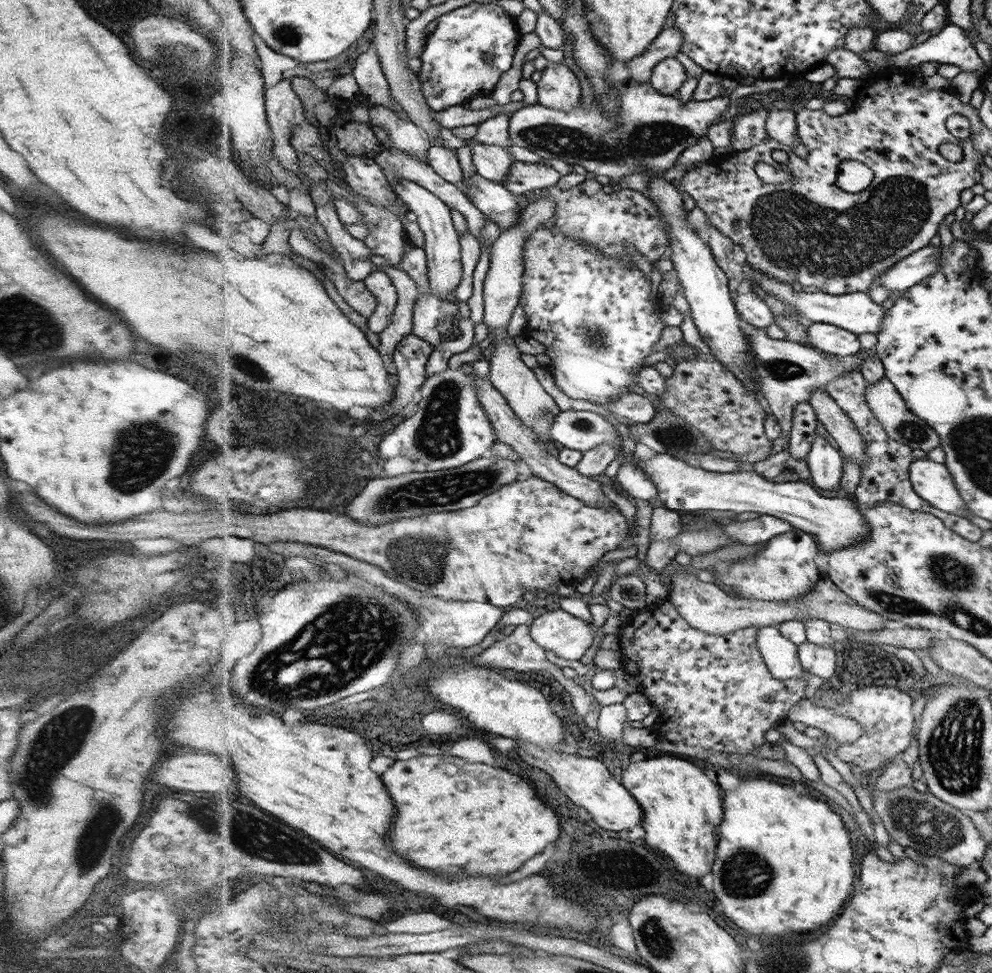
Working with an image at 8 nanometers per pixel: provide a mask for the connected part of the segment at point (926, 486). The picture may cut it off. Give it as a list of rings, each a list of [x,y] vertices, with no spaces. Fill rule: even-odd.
[[[926,457],[914,458],[909,466],[913,489],[934,508],[963,517],[967,508],[951,471],[944,463]]]

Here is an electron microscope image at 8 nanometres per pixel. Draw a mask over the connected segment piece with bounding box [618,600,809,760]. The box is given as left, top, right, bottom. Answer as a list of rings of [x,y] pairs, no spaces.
[[[666,600],[662,605],[654,605],[653,607],[646,606],[644,609],[636,609],[633,612],[632,618],[628,617],[628,619],[626,619],[618,635],[619,651],[622,658],[622,661],[620,661],[622,662],[621,667],[624,672],[638,681],[639,692],[646,695],[646,698],[653,704],[653,710],[656,706],[658,712],[660,712],[656,723],[652,727],[652,732],[656,737],[656,745],[654,745],[653,749],[660,750],[672,756],[679,756],[680,758],[686,758],[687,756],[692,756],[692,758],[696,758],[696,756],[706,756],[706,758],[710,758],[710,756],[714,756],[716,760],[722,760],[722,758],[720,758],[720,752],[740,754],[740,756],[746,756],[746,754],[755,756],[753,750],[757,746],[762,746],[762,744],[767,741],[764,738],[764,734],[766,734],[768,730],[776,728],[778,724],[788,718],[790,708],[806,696],[806,686],[809,686],[809,682],[804,678],[780,680],[772,676],[772,673],[769,671],[769,668],[766,667],[765,661],[762,659],[761,653],[756,646],[756,633],[758,630],[760,630],[760,627],[750,626],[722,636],[704,633],[694,628],[694,626],[688,625],[686,618],[680,614],[675,604],[670,602],[670,600]]]

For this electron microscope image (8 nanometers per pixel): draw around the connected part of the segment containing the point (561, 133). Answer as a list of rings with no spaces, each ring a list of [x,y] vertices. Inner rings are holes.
[[[614,81],[613,88],[619,90],[620,115],[614,119],[608,117],[602,100],[596,96],[590,108],[582,106],[582,99],[578,107],[570,111],[550,109],[547,106],[534,104],[511,114],[509,118],[509,138],[512,145],[527,148],[541,158],[552,160],[558,158],[566,164],[580,164],[588,173],[596,175],[597,179],[615,181],[634,174],[647,172],[664,172],[678,160],[680,154],[690,146],[696,145],[700,138],[706,137],[708,127],[719,124],[724,113],[730,106],[729,97],[714,97],[709,100],[690,99],[688,104],[680,104],[678,94],[665,95],[649,83],[635,81]]]

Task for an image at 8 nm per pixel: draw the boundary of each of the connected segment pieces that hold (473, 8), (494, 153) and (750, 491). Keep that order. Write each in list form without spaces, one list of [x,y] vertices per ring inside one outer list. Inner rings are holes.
[[[469,3],[458,7],[438,18],[438,28],[426,40],[425,50],[422,54],[424,61],[422,70],[418,72],[423,82],[423,90],[429,98],[429,104],[434,112],[444,112],[448,108],[464,105],[472,98],[478,97],[482,92],[492,92],[498,84],[500,76],[512,66],[512,58],[518,46],[518,32],[514,20],[502,10],[502,6],[493,3]],[[485,54],[492,54],[492,63],[484,59]]]
[[[470,138],[468,146],[472,149],[472,160],[476,174],[487,180],[500,182],[512,168],[511,164],[516,161],[510,155],[508,148],[488,144],[478,144]]]
[[[657,453],[648,459],[640,459],[635,466],[642,468],[658,485],[662,506],[673,511],[730,510],[736,515],[742,512],[758,512],[786,521],[790,526],[818,537],[823,550],[837,551],[855,545],[869,537],[869,526],[863,514],[850,498],[820,493],[803,481],[774,482],[759,469],[738,472],[710,472],[692,466],[671,454]]]

